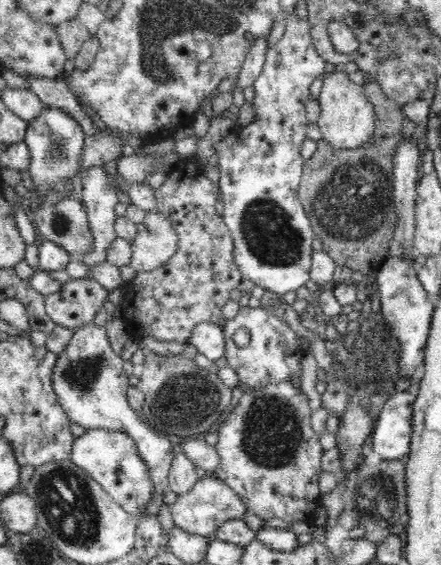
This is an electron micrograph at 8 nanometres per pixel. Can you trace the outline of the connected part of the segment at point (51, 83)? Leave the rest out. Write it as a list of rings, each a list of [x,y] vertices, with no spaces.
[[[26,75],[24,78],[28,80],[28,89],[32,90],[45,106],[61,109],[71,115],[82,126],[85,135],[98,133],[98,127],[64,82],[56,78],[48,79],[33,75]]]

